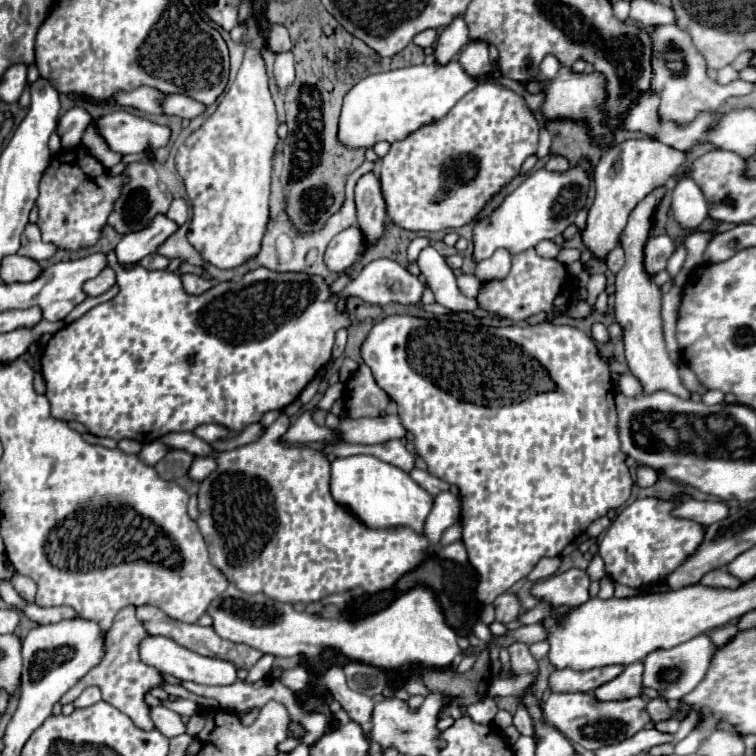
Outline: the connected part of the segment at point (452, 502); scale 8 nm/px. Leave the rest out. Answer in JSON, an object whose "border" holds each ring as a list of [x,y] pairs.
{"border":[[[444,491],[436,495],[434,507],[426,519],[426,539],[430,545],[438,545],[440,535],[458,523],[461,517],[461,503],[458,497],[454,497],[450,491]]]}

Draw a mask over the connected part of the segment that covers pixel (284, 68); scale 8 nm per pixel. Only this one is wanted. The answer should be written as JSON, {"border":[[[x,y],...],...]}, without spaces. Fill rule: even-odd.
{"border":[[[290,51],[276,57],[276,61],[274,61],[274,81],[276,81],[276,87],[280,91],[288,89],[290,83],[294,81],[294,57],[292,57]]]}

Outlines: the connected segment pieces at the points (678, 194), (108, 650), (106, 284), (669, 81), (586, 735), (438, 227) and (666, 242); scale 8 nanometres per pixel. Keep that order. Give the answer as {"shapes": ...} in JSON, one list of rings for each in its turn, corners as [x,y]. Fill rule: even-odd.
{"shapes":[[[[680,179],[676,183],[672,191],[672,211],[674,211],[678,225],[688,231],[698,229],[698,225],[706,219],[708,203],[700,187],[696,187],[692,179]]],[[[128,605],[124,607],[110,631],[106,633],[104,637],[104,657],[102,661],[92,667],[62,699],[60,703],[66,705],[66,703],[72,703],[74,699],[78,699],[78,695],[90,687],[90,685],[96,685],[100,691],[102,691],[102,699],[106,703],[112,703],[116,709],[120,709],[124,715],[128,715],[132,719],[132,723],[136,723],[136,727],[144,729],[144,731],[152,731],[154,729],[154,723],[148,715],[148,705],[144,703],[144,693],[148,693],[152,687],[158,687],[162,683],[162,677],[160,677],[160,671],[156,671],[154,667],[148,667],[146,663],[140,661],[138,657],[138,643],[140,639],[144,639],[144,635],[148,635],[144,631],[144,625],[136,619],[136,607],[134,605]]],[[[106,267],[100,275],[96,275],[94,279],[88,279],[84,285],[82,285],[82,291],[88,295],[88,297],[98,297],[102,293],[106,293],[112,285],[116,283],[116,273]]],[[[660,25],[652,33],[652,89],[660,95],[660,117],[662,119],[672,119],[676,123],[690,123],[698,111],[716,111],[720,103],[732,95],[748,95],[752,91],[752,83],[746,81],[732,81],[730,85],[720,85],[714,79],[708,77],[706,73],[706,61],[700,55],[700,51],[694,47],[692,37],[682,31],[678,25]]],[[[552,693],[542,705],[544,719],[556,727],[564,737],[582,745],[584,749],[596,751],[600,747],[620,743],[648,725],[648,715],[644,715],[642,697],[632,697],[626,701],[598,701],[590,693]]],[[[482,83],[440,123],[392,143],[378,169],[386,215],[406,231],[442,231],[472,223],[486,203],[520,173],[526,157],[536,153],[538,133],[540,125],[522,95],[498,83]]],[[[668,235],[650,237],[644,249],[644,267],[648,275],[656,275],[658,271],[662,271],[666,267],[666,261],[674,253],[674,249],[676,247]]]]}

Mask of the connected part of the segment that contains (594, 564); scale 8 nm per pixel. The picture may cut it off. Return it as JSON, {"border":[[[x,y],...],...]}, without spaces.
{"border":[[[598,554],[593,555],[586,571],[591,581],[599,581],[606,575],[604,562]]]}

